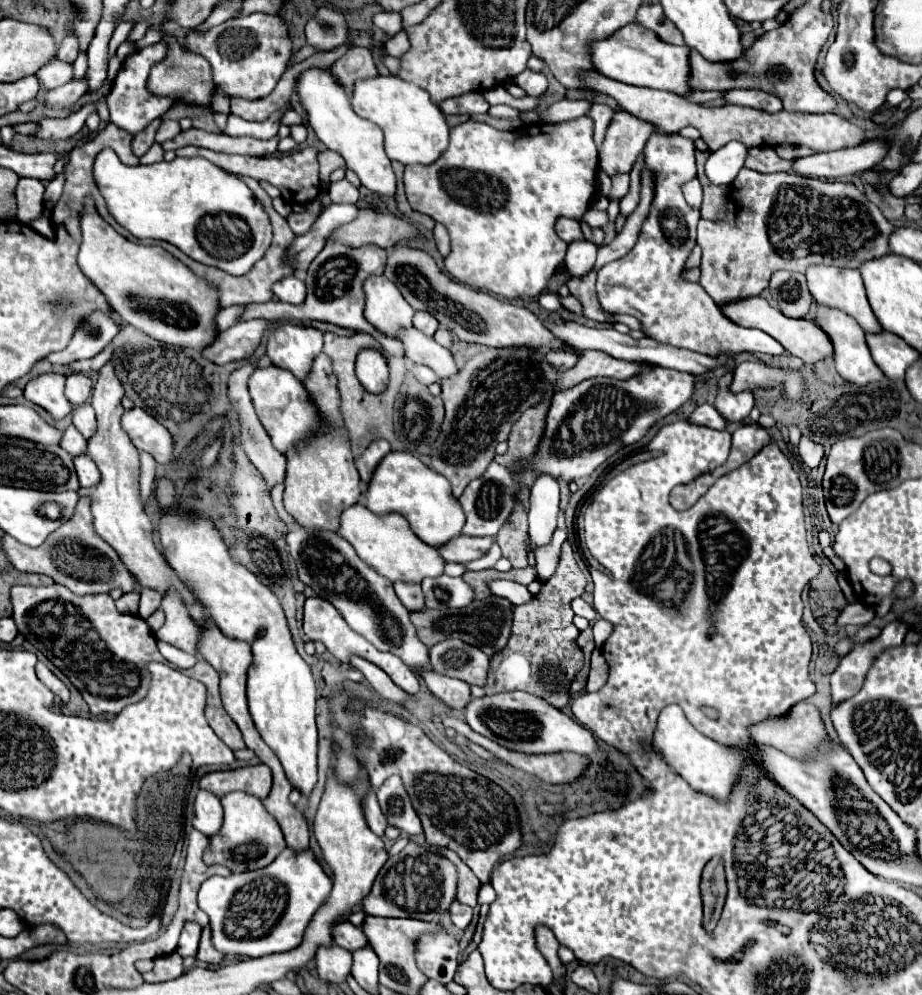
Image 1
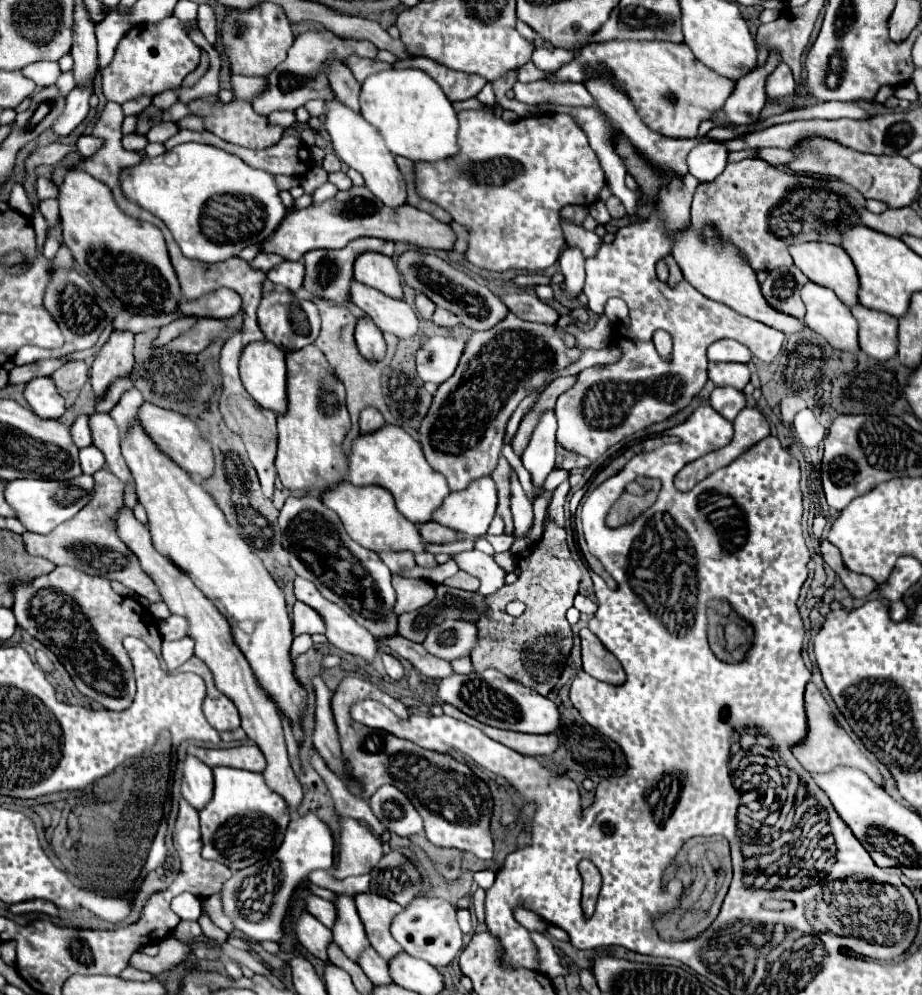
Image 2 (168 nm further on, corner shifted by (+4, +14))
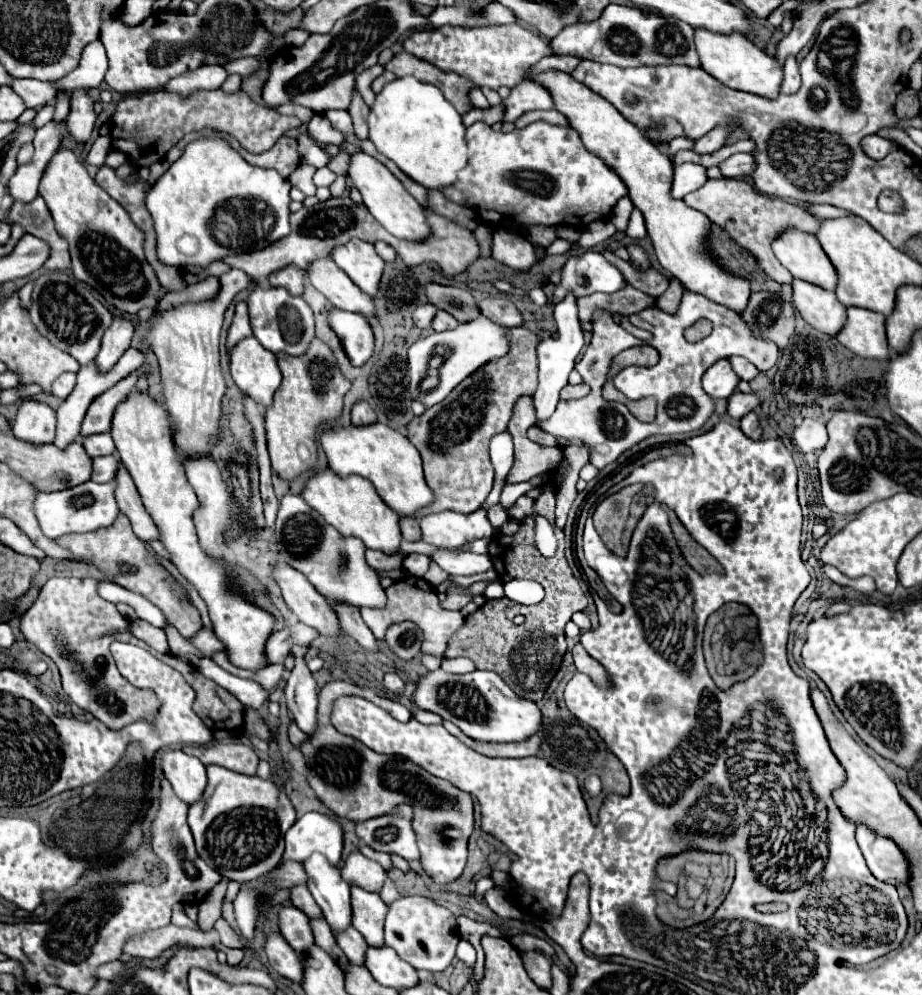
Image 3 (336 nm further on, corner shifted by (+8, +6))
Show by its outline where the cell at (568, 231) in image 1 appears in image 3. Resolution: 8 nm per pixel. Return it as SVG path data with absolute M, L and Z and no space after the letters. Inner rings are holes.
M586 251L584 255L578 255L578 257L572 257L566 261L564 269L562 269L562 279L560 283L554 287L554 297L552 297L552 303L560 303L564 301L566 295L574 295L576 299L580 297L586 297L586 295L592 295L592 293L614 293L614 291L620 291L626 287L626 279L624 275L620 273L618 267L614 267L612 263L608 263L600 253L596 251Z

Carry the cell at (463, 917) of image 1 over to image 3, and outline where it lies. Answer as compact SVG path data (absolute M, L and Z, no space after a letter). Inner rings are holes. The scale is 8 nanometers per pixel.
M462 939L462 941L458 943L456 957L458 957L464 965L468 965L468 967L474 967L474 963L476 963L476 951L474 951L474 947L472 947L466 939Z

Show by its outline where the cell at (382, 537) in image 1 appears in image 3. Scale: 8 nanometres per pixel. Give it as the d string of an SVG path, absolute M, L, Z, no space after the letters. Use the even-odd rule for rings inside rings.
M324 469L306 481L302 497L310 507L314 507L324 517L328 525L336 527L342 535L362 539L368 549L378 549L390 555L398 549L402 541L398 525L400 517L392 509L386 509L386 503L378 497L374 485L370 485L370 481L366 481L364 477L338 477L332 469Z

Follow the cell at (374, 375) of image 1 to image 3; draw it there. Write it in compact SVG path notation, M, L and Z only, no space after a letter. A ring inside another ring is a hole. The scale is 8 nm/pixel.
M330 309L328 323L342 341L342 347L352 365L364 365L372 357L374 335L366 317L362 317L360 313Z

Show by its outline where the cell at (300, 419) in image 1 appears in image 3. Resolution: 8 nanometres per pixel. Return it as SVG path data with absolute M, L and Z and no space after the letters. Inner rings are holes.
M246 337L228 351L228 357L234 383L248 397L270 407L274 391L282 379L276 355L264 349L256 337Z

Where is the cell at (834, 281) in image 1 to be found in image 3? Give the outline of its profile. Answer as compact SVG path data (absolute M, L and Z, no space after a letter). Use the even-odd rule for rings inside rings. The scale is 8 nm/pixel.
M784 229L774 239L772 251L794 277L820 285L828 291L836 289L836 269L822 251L816 235L802 233L800 229Z

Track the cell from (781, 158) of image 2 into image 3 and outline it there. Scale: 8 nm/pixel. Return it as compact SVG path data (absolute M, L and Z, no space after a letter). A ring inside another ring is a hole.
M736 153L736 155L728 157L726 161L722 161L722 165L718 165L718 169L720 169L722 177L726 177L726 179L744 177L754 171L754 157L750 153Z

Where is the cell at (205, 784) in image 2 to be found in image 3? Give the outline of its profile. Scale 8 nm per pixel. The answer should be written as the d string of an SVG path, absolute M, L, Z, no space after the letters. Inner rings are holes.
M180 749L162 755L162 771L170 781L174 793L188 805L202 799L206 787L206 767L192 755Z

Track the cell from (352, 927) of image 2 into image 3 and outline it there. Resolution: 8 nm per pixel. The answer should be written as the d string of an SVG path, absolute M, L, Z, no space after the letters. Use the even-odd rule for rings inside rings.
M312 853L306 861L302 861L302 867L308 875L308 889L332 931L338 933L350 927L350 883L342 881L340 869L330 865L320 853Z

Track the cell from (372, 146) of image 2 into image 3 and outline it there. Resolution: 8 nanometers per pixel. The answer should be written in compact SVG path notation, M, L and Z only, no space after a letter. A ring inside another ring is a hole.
M360 151L360 153L352 155L348 175L352 177L356 189L362 193L362 199L364 199L364 205L368 207L368 211L394 237L420 243L420 241L424 241L430 235L430 225L426 223L426 211L424 211L424 207L404 189L404 185L388 171L386 165L382 165L374 157L370 157L370 155L366 155L366 153Z

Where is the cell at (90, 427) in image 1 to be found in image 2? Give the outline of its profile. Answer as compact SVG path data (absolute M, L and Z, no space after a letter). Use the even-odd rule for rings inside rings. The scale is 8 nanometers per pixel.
M94 411L92 415L88 415L88 421L90 421L92 443L104 453L108 469L124 483L132 481L130 469L120 453L120 433L118 433L118 427L112 421L112 417L108 413Z

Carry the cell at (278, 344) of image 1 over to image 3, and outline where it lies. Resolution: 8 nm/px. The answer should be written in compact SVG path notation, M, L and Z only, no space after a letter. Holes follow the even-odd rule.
M254 287L248 297L248 313L254 337L272 353L288 353L288 355L302 355L310 341L314 339L314 313L306 305L302 297L290 295L286 289L280 287Z

